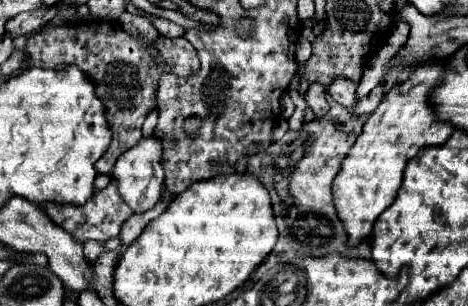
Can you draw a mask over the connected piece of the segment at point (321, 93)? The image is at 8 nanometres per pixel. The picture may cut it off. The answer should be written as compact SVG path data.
M311 84L307 90L307 106L313 108L315 116L321 120L329 112L329 104L325 100L325 88L321 84Z

